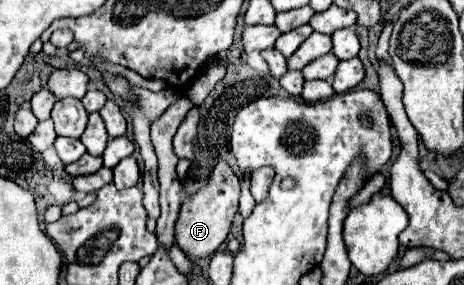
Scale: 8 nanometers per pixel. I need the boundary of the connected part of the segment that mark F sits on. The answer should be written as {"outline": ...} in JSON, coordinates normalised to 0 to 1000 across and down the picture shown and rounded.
{"outline":[[[466,568],[448,639],[409,695],[397,702],[384,779],[379,779],[379,849],[414,905],[440,905],[461,891],[470,863],[496,821],[504,758],[513,751],[517,695],[517,632],[487,568]]]}

